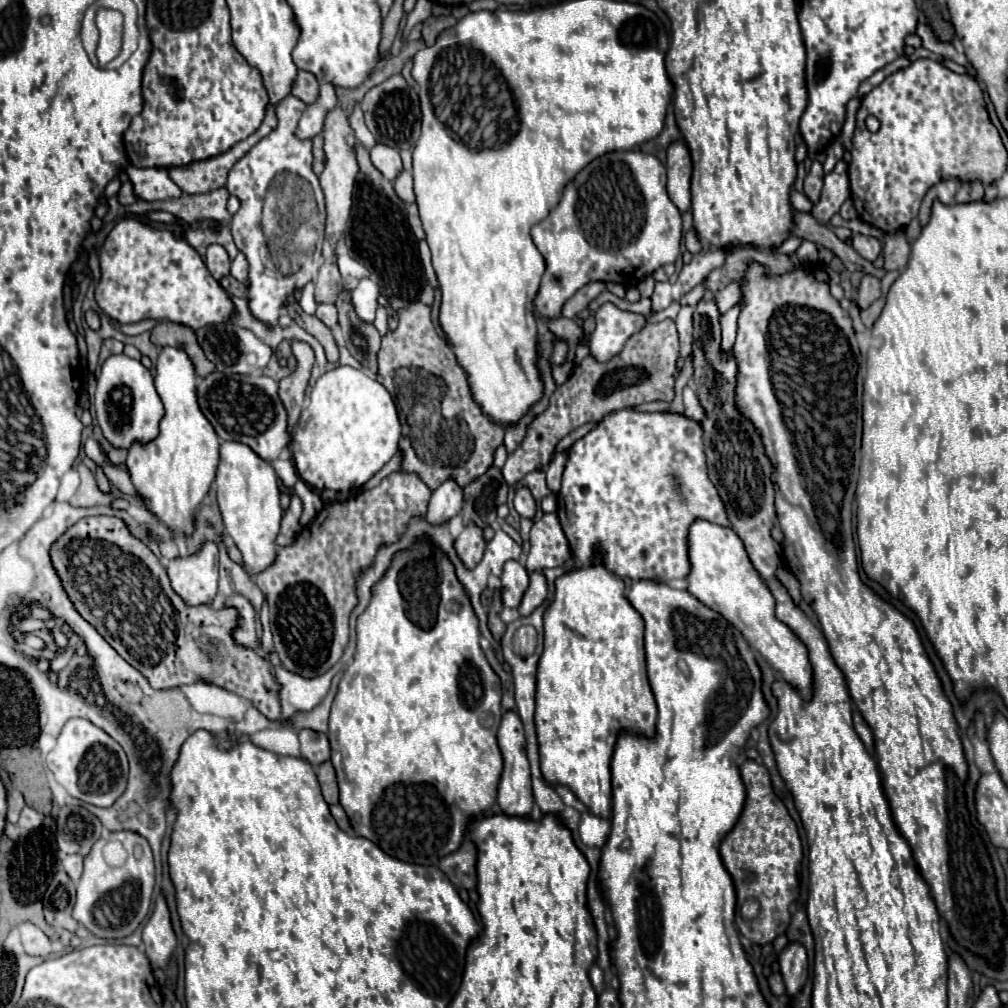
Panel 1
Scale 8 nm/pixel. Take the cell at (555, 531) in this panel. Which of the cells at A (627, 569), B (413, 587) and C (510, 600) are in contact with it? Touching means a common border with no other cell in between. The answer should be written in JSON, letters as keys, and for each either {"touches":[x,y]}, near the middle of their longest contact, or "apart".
{"A":{"touches":[563,533]},"B":"apart","C":{"touches":[525,567]}}

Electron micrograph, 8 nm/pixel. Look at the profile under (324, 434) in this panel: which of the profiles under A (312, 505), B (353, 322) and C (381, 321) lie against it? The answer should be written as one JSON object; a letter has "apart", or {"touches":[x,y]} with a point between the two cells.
{"A":{"touches":[308,484]},"B":{"touches":[366,372]},"C":"apart"}

